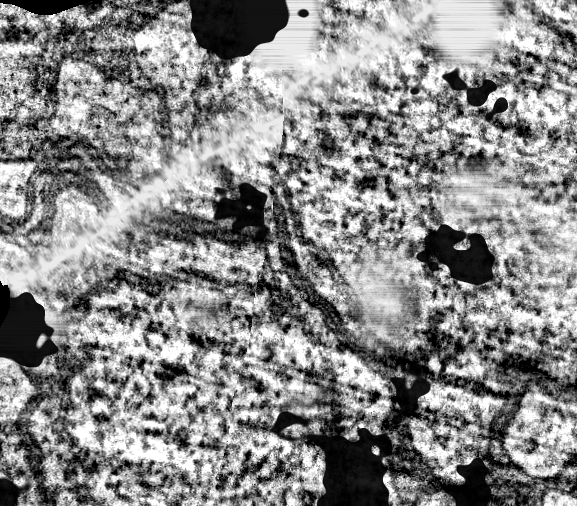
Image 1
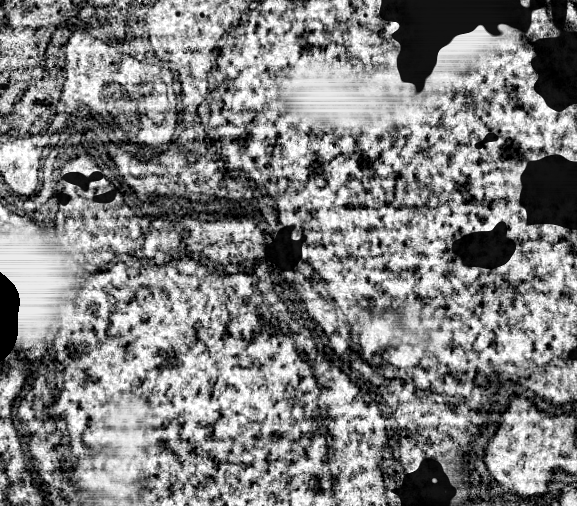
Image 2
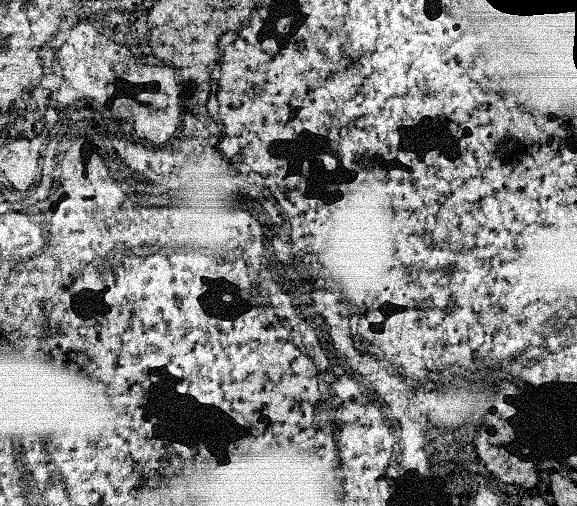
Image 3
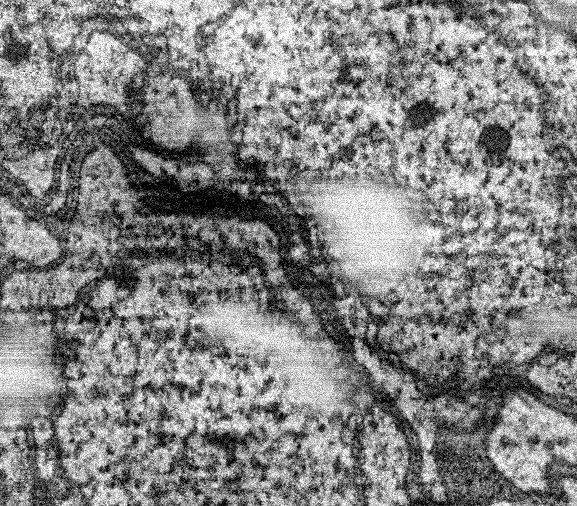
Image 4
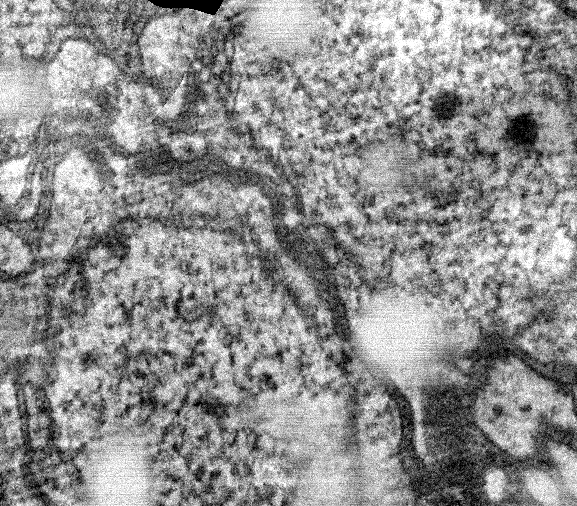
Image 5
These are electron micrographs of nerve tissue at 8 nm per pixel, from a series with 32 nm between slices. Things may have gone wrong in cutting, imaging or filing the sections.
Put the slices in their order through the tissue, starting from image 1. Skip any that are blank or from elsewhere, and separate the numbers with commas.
1, 2, 3, 4, 5

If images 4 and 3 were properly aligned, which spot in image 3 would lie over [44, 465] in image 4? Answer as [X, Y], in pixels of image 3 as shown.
[27, 454]

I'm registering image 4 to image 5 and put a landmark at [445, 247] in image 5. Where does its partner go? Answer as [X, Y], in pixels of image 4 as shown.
[452, 278]

